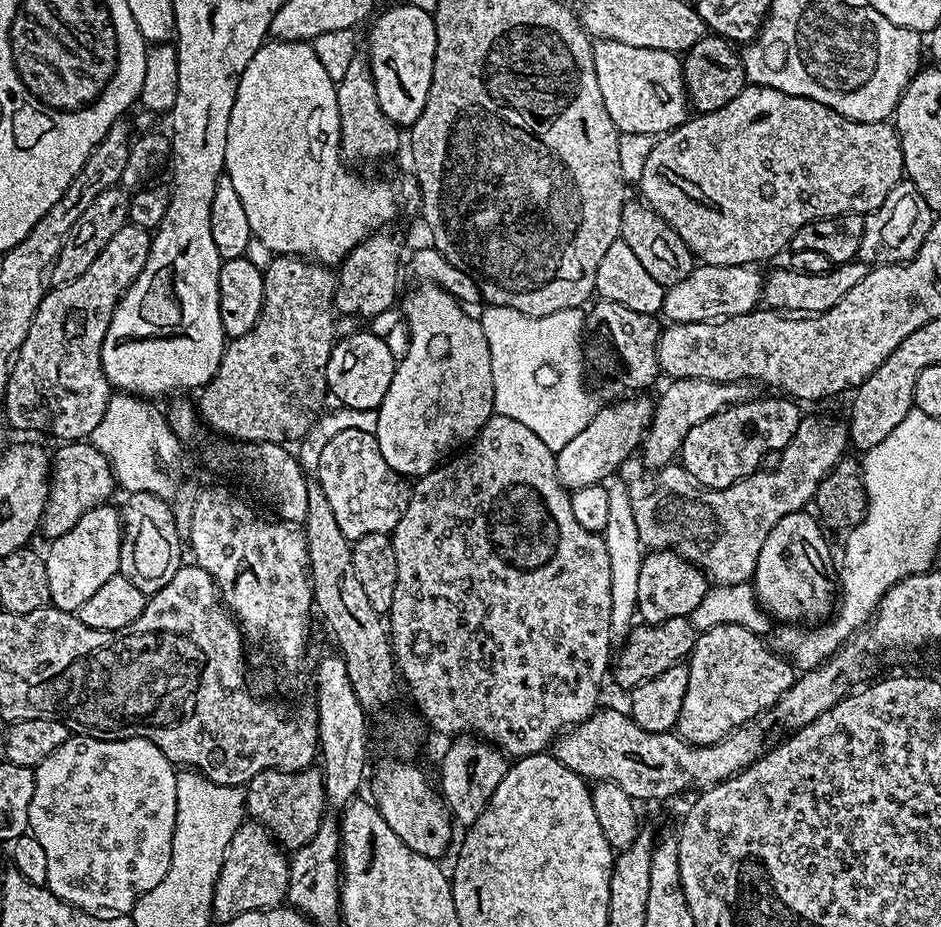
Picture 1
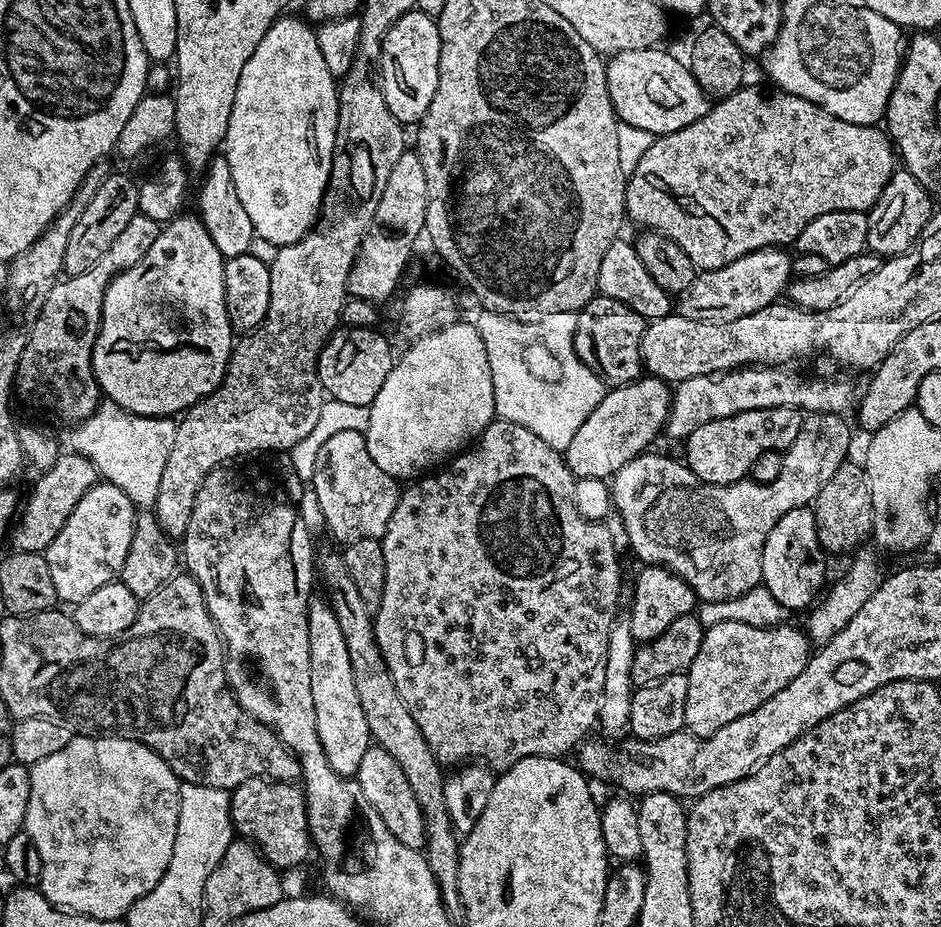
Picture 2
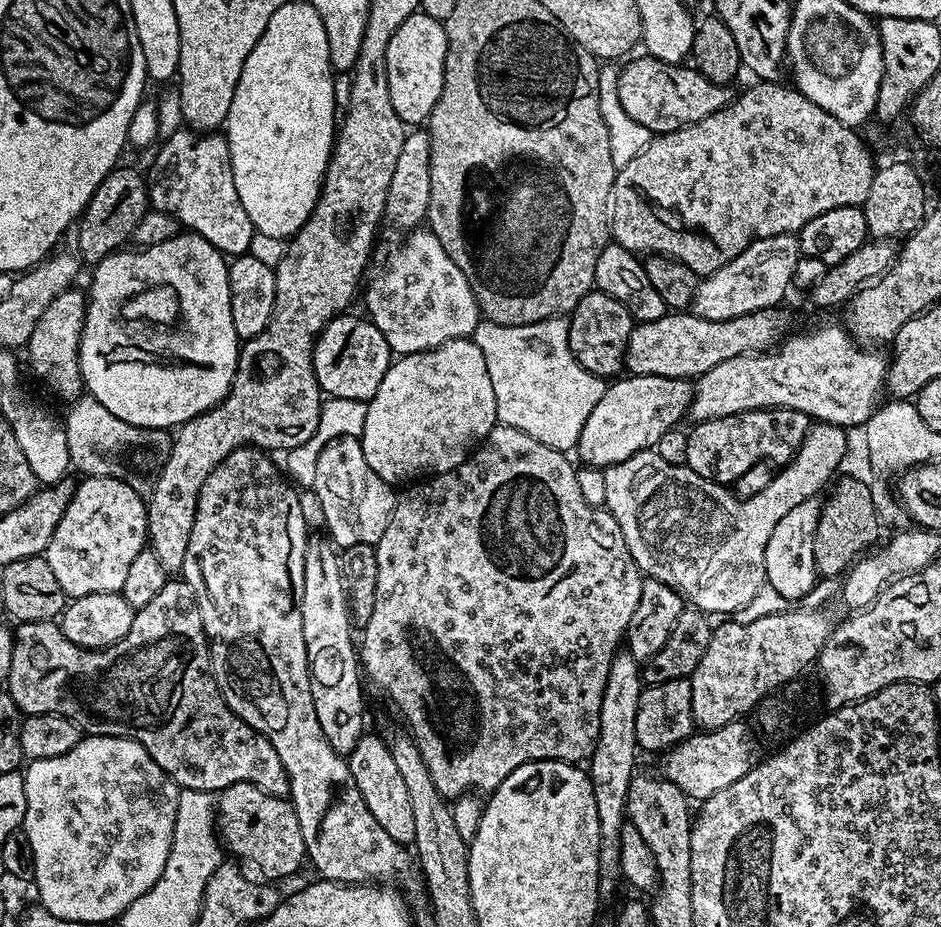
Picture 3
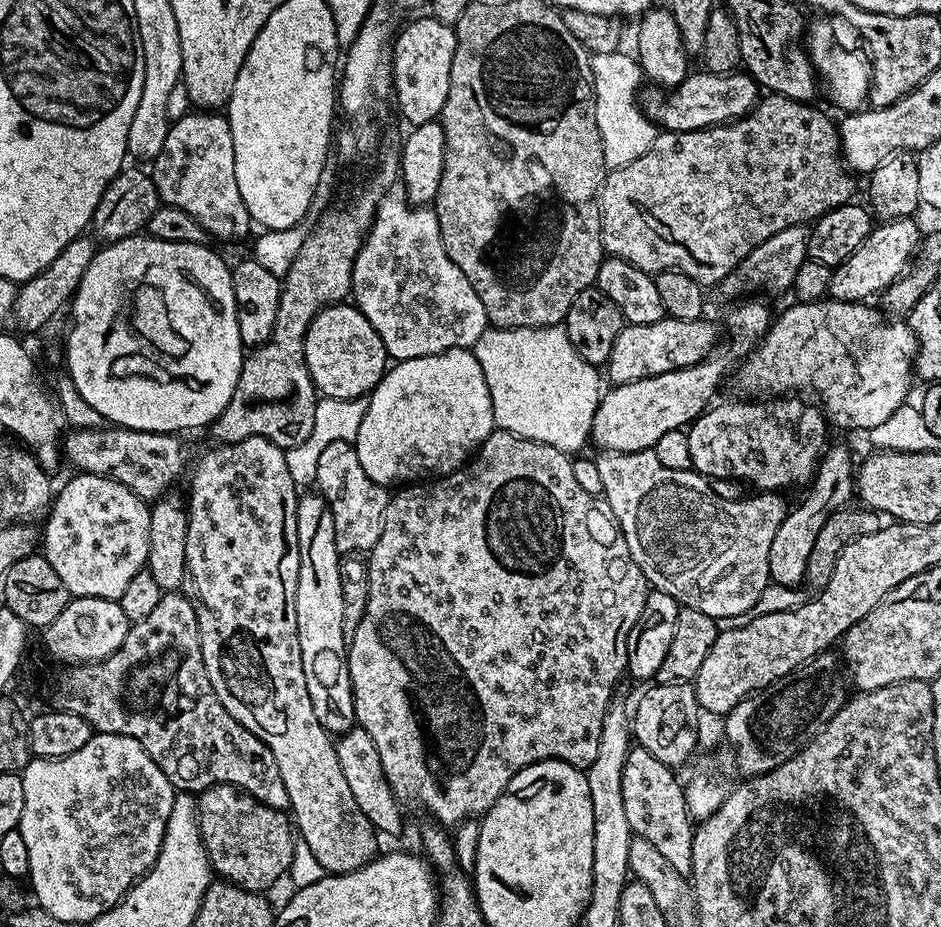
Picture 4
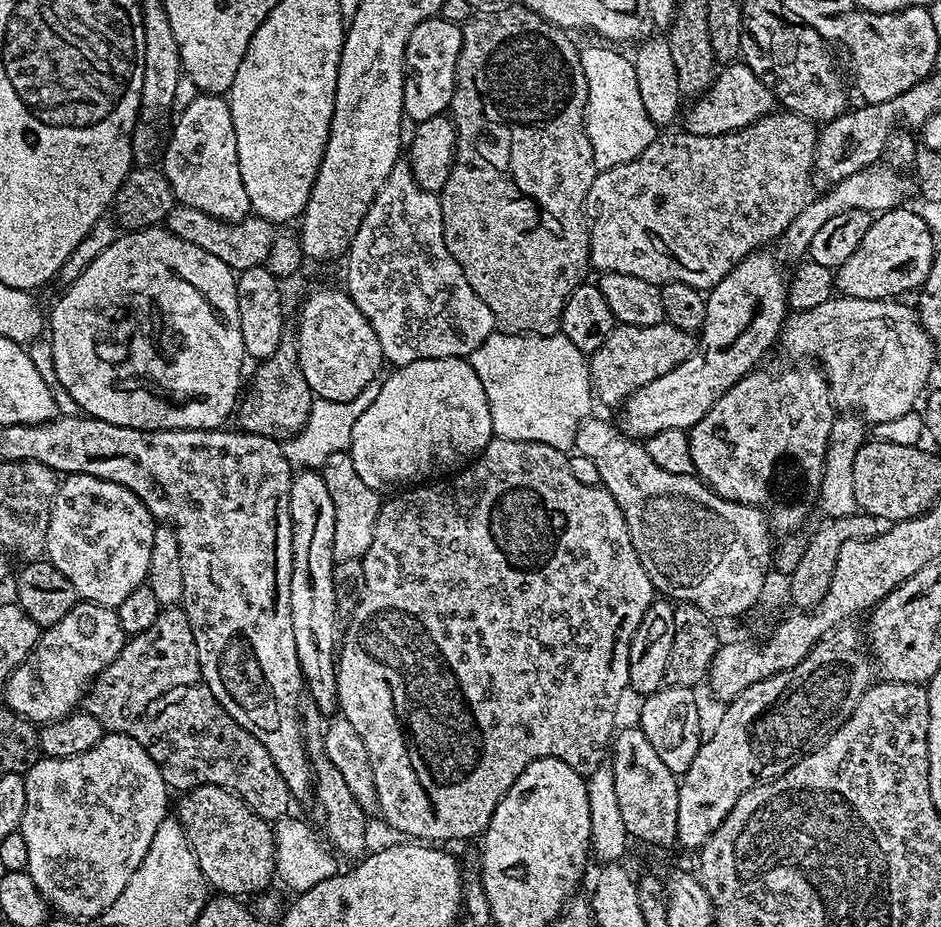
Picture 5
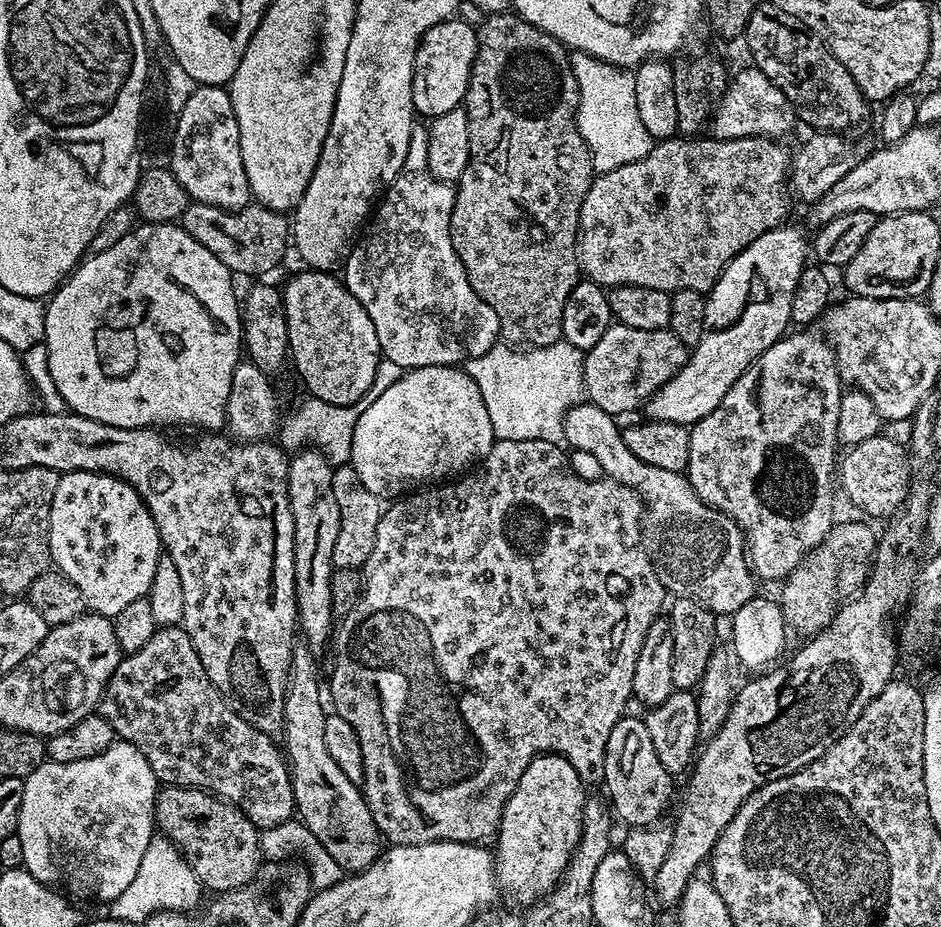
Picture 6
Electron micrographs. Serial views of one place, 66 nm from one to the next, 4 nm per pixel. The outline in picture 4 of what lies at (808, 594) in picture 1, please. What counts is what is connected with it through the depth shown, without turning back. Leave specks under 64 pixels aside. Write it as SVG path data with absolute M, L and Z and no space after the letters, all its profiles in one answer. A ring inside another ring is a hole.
M829 443L825 447L820 463L816 465L816 474L807 485L808 493L797 508L793 507L784 517L782 526L778 526L778 534L774 534L774 542L770 546L770 577L777 585L800 586L805 583L806 562L810 558L810 550L814 550L814 538L818 538L818 530L826 526L826 522L854 496L854 464L852 468L852 452L844 444Z

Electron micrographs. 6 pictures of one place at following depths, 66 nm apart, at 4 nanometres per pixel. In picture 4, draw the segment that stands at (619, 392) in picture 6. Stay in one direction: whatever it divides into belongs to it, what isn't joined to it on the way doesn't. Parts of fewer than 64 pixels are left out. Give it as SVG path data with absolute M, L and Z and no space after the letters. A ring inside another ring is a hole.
M665 318L649 324L625 323L618 338L614 338L614 350L610 352L606 371L613 385L638 382L642 378L705 363L713 355L715 344L716 328L708 318L690 322Z

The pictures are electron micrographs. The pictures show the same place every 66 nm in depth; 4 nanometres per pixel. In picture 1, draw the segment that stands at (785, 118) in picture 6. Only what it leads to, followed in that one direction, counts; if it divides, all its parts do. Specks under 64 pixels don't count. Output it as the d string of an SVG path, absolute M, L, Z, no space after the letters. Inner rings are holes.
M596 40L592 46L594 70L598 74L598 90L602 90L602 102L606 102L606 114L614 122L616 131L630 136L654 136L671 132L690 116L690 101L684 91L684 69L677 53L666 50L646 50L638 46L626 46L626 42Z

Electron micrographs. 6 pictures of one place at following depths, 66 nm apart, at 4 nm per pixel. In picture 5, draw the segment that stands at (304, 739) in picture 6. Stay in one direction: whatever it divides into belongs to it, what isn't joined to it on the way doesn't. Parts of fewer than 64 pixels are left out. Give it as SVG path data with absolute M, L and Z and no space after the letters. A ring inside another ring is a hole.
M308 706L303 709L302 727L308 746L308 755L314 769L314 776L318 781L320 812L324 815L324 832L328 835L329 840L327 840L327 843L340 856L342 854L344 856L356 856L355 858L360 858L365 855L366 849L369 847L369 845L367 846L369 817L362 810L362 806L358 806L358 802L354 802L354 794L350 794L350 790L347 788L342 774L338 774L338 770L334 770L334 762L330 762L330 758L326 758L326 754L323 751L325 725L322 723L322 720L320 724L320 719L322 719L322 713L319 708Z

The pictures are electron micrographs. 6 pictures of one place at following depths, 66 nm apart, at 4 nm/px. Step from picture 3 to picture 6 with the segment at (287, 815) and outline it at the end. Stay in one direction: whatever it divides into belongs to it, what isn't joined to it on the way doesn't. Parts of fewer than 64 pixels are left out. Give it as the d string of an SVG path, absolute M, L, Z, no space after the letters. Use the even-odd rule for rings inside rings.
M164 786L156 794L156 827L167 836L212 894L233 892L256 876L262 863L260 832L235 804L203 788Z

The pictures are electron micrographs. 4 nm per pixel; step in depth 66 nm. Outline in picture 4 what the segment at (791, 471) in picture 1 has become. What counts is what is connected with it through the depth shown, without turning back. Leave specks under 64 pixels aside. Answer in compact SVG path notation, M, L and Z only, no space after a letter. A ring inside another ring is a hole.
M652 450L646 452L606 452L601 451L595 457L598 466L598 474L602 477L602 495L607 500L610 510L614 510L614 518L618 518L622 534L626 538L626 546L630 546L630 554L634 562L642 570L642 574L647 578L649 585L655 591L670 594L679 604L686 608L693 608L702 614L712 616L718 622L728 622L733 618L739 618L745 612L755 607L762 597L762 592L770 585L770 546L774 542L774 534L778 534L778 526L782 526L784 517L788 515L789 505L784 505L783 495L780 492L765 492L752 494L749 500L727 500L724 496L719 496L713 485L705 477L695 470L670 470L667 466L662 466Z

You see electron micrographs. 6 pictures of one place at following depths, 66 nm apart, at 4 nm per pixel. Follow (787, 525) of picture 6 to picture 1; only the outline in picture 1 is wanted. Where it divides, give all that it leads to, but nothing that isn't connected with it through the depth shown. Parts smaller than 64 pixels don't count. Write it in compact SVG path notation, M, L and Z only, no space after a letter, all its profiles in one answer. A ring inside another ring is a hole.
M772 394L769 400L753 398L741 404L731 404L718 414L698 422L678 453L679 463L701 488L725 488L761 467L763 456L779 453L794 438L802 415L801 405L791 398Z

